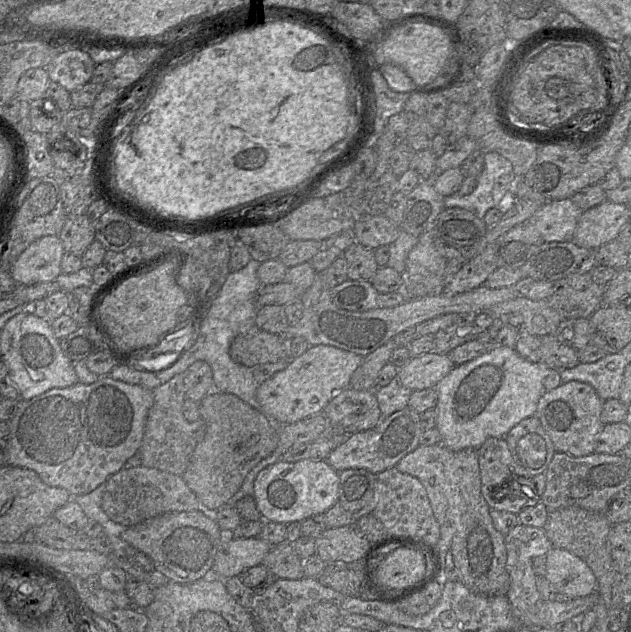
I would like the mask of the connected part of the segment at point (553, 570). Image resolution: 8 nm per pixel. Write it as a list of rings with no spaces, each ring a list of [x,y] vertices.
[[[552,547],[545,557],[545,577],[561,594],[574,599],[596,591],[594,573],[578,556],[565,549]]]

